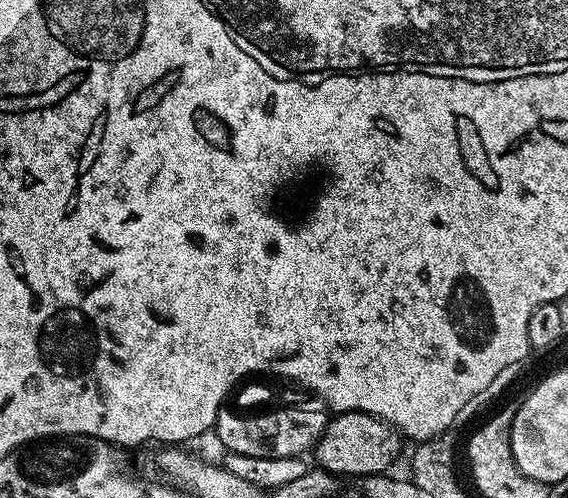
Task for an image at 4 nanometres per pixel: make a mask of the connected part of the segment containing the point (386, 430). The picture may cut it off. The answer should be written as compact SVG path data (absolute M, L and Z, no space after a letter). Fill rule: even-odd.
M337 413L326 425L323 435L317 440L316 464L330 475L346 473L349 477L364 479L384 474L397 461L401 453L403 437L392 425L369 413Z

